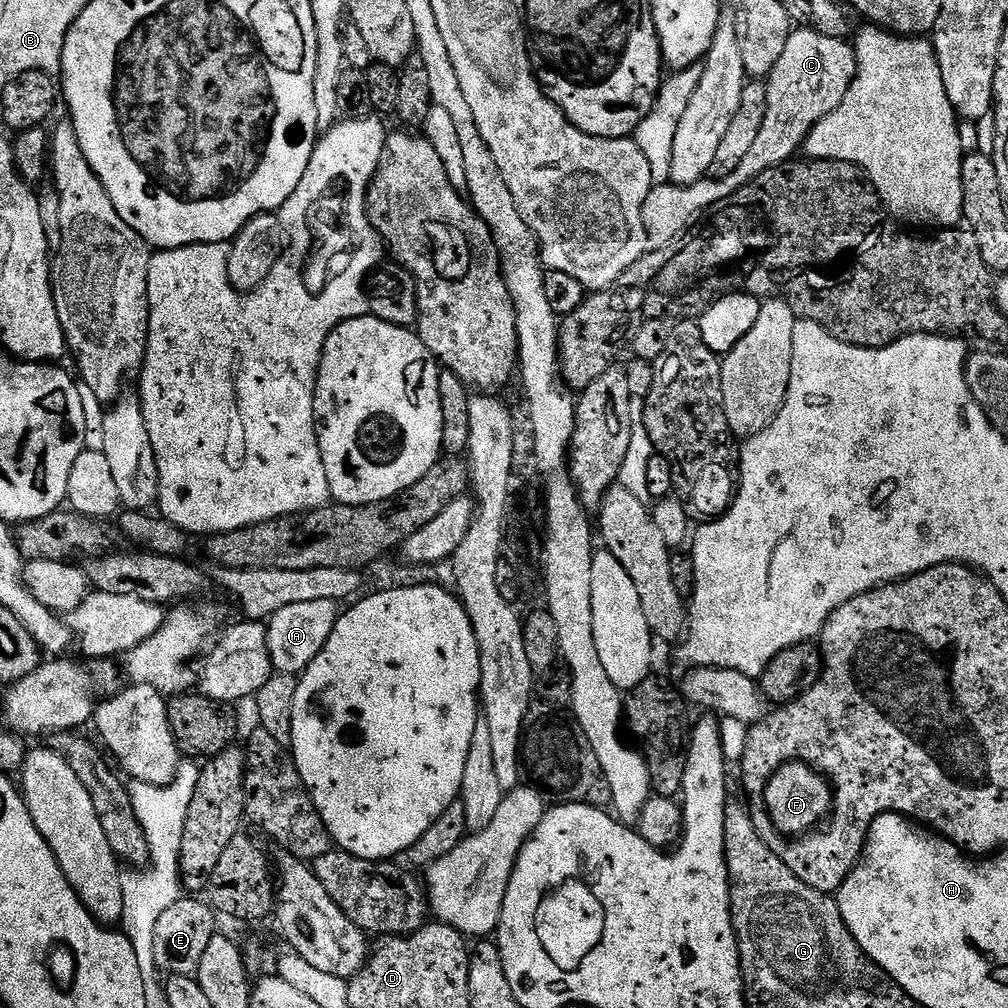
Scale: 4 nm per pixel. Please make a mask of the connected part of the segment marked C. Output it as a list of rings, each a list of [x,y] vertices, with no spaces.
[[[797,27],[790,34],[786,42],[786,50],[782,50],[782,58],[778,58],[778,66],[768,77],[766,83],[768,93],[766,94],[766,118],[762,118],[762,131],[754,142],[750,154],[734,174],[726,174],[719,178],[705,178],[693,184],[658,184],[652,187],[650,194],[646,194],[646,202],[642,206],[642,222],[646,226],[646,238],[649,249],[665,248],[670,246],[681,236],[685,236],[690,229],[696,227],[704,219],[709,208],[718,202],[730,198],[742,186],[746,186],[749,180],[758,178],[766,170],[778,167],[779,164],[789,163],[803,149],[804,140],[810,134],[810,130],[830,110],[834,110],[846,98],[846,90],[851,86],[852,80],[856,77],[856,49],[848,40],[838,38],[826,38],[826,34],[818,34],[809,28]]]

